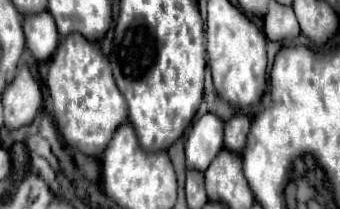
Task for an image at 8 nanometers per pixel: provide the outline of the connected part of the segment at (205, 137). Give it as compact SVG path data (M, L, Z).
M204 113L198 117L186 139L186 167L204 171L216 153L224 147L224 123L214 113Z

